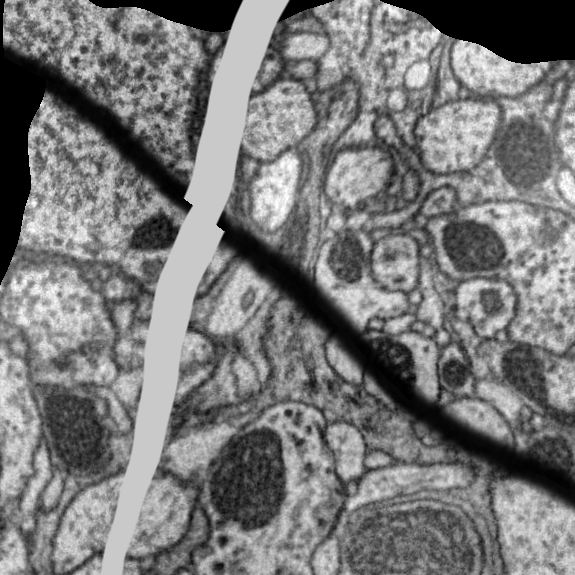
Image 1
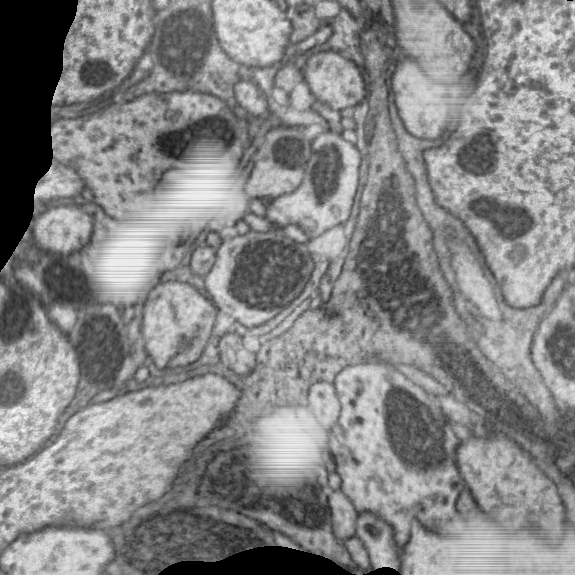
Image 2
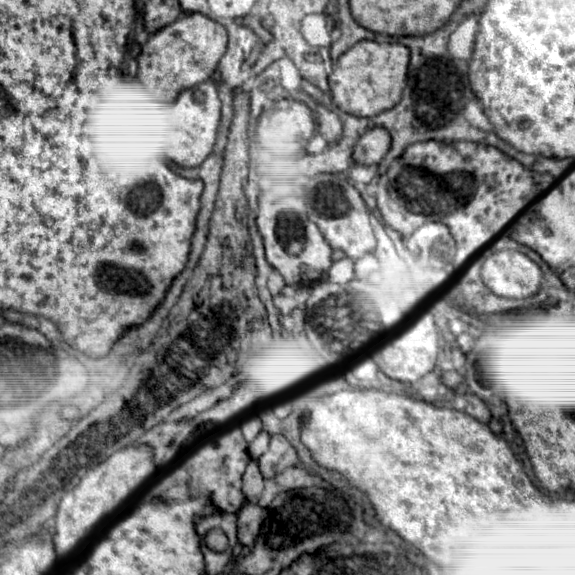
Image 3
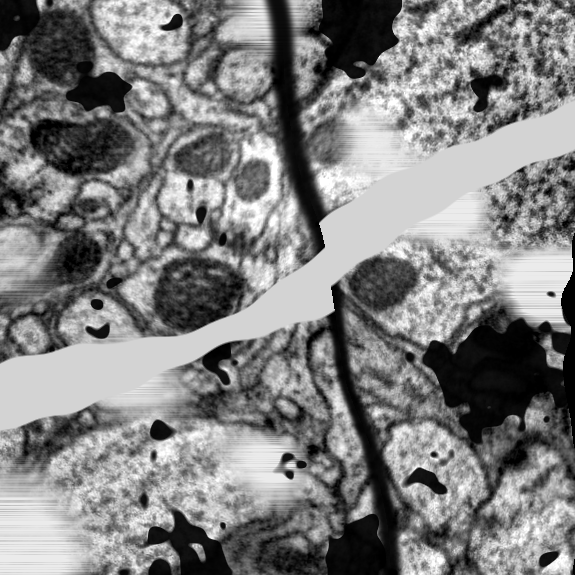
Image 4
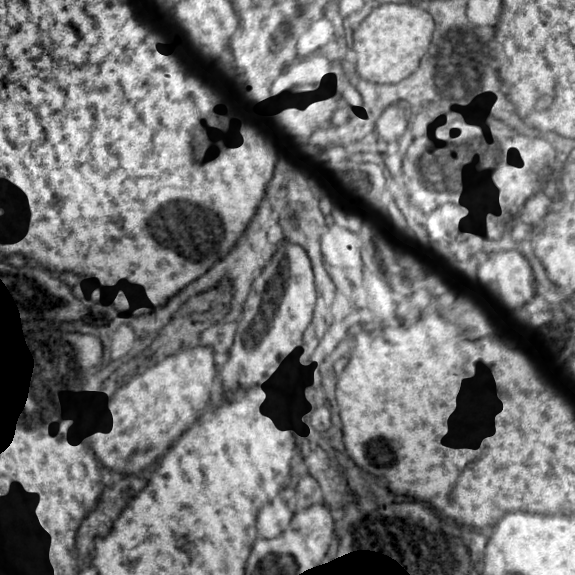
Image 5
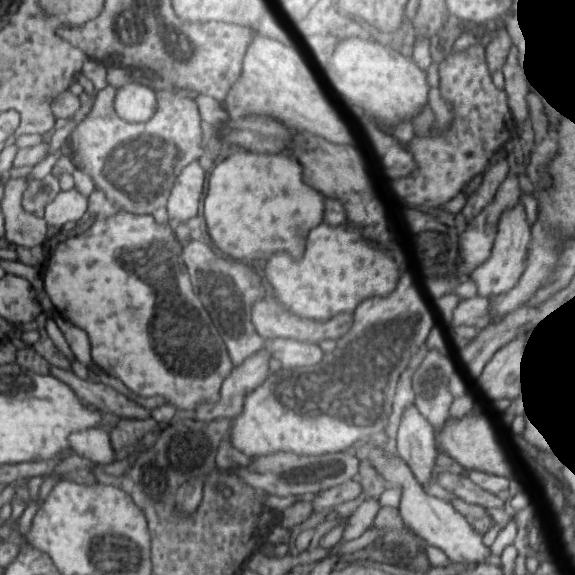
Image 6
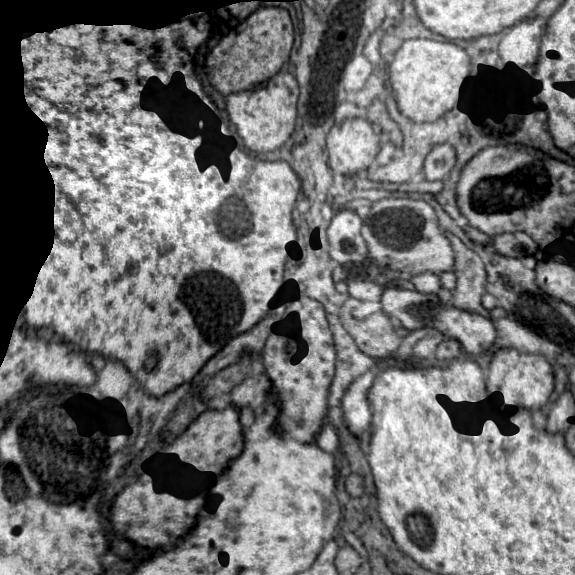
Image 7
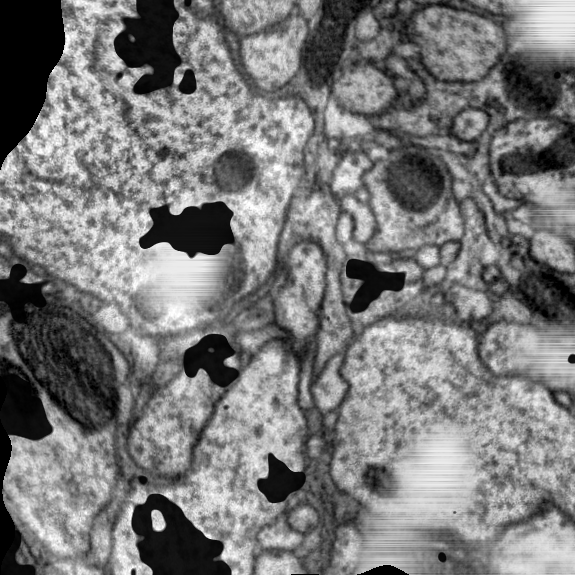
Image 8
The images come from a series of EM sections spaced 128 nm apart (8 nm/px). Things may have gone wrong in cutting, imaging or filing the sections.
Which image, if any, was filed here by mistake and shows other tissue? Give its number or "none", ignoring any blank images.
6

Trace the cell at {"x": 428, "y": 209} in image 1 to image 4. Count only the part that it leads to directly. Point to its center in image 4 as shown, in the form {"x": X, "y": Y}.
{"x": 147, "y": 100}

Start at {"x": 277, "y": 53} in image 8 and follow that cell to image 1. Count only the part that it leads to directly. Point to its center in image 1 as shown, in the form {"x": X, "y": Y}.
{"x": 274, "y": 192}

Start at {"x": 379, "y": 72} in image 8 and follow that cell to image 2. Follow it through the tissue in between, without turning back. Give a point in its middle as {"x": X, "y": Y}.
{"x": 336, "y": 81}

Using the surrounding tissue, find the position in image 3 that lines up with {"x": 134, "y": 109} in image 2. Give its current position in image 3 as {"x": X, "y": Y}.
{"x": 478, "y": 160}

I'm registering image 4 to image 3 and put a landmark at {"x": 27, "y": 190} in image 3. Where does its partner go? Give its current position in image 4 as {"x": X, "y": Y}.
{"x": 463, "y": 129}

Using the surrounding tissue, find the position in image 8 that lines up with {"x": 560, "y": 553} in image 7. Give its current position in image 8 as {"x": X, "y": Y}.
{"x": 537, "y": 488}

